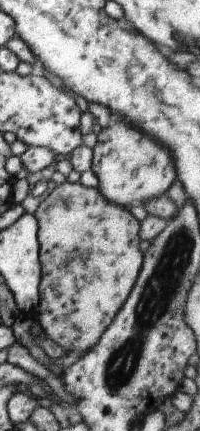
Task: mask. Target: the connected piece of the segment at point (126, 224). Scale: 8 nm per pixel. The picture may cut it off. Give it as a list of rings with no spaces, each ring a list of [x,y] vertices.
[[[68,180],[48,191],[33,215],[38,222],[42,270],[38,290],[39,324],[47,335],[66,348],[67,359],[73,360],[98,344],[138,280],[144,262],[140,250],[141,222],[122,206],[106,202],[97,187],[86,187]]]

